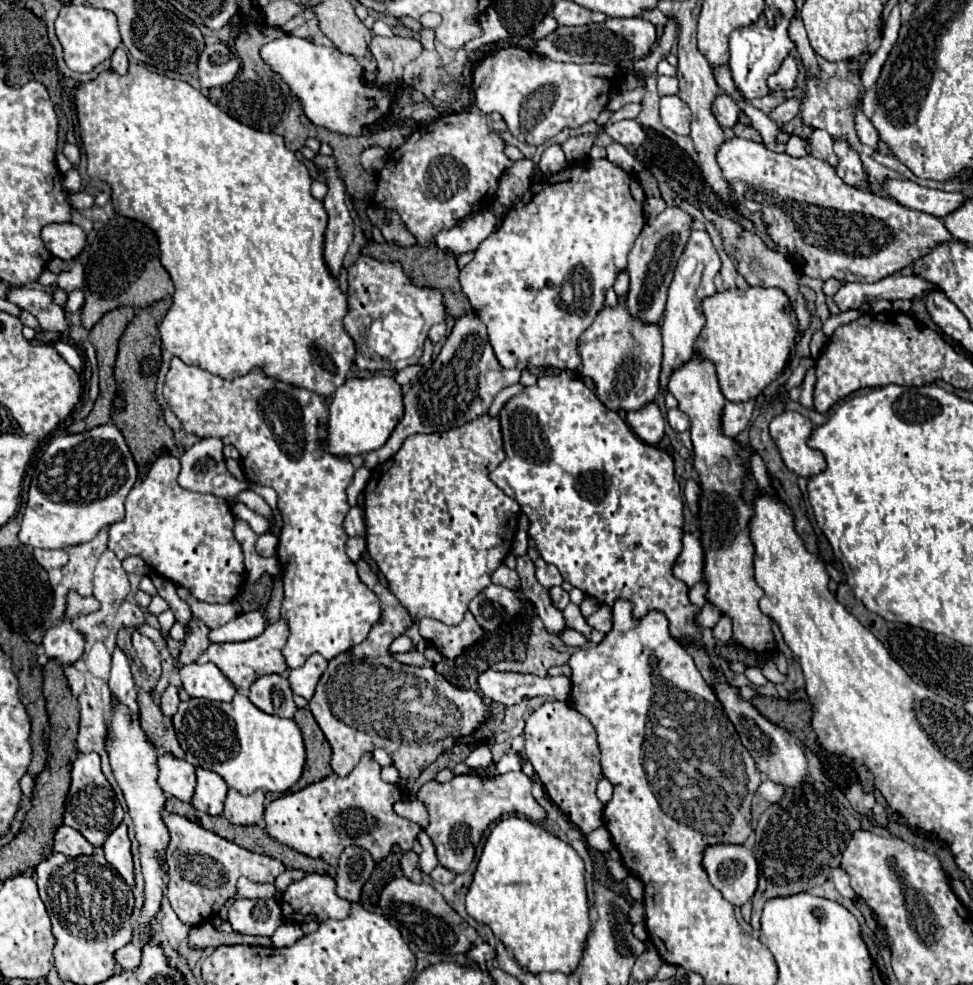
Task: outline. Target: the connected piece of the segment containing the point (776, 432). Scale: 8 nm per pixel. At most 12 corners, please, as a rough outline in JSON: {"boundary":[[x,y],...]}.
{"boundary":[[785,410],[771,436],[785,466],[803,478],[827,468],[825,456],[807,446],[811,420]]}

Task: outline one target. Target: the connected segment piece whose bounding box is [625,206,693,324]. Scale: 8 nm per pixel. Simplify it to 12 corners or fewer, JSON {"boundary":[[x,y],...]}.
{"boundary":[[679,206],[647,220],[629,252],[631,316],[657,324],[693,230]]}

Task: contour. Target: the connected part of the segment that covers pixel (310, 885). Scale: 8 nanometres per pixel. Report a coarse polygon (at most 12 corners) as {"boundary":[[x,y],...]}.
{"boundary":[[307,874],[279,896],[285,922],[347,918],[335,880]]}

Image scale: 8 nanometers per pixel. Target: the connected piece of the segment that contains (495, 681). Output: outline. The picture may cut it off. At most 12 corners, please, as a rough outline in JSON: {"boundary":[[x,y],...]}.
{"boundary":[[485,670],[479,692],[503,706],[531,696],[567,700],[571,680]]}

